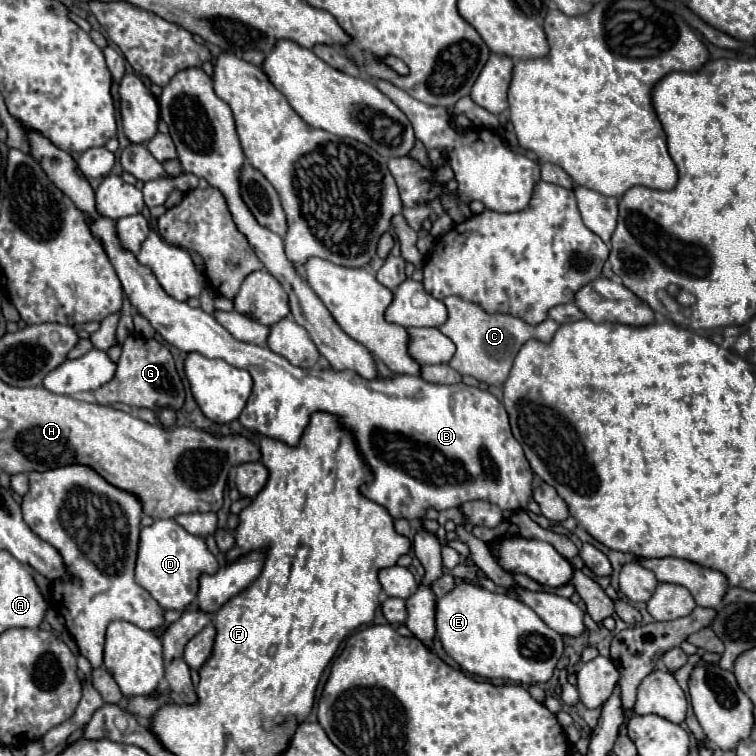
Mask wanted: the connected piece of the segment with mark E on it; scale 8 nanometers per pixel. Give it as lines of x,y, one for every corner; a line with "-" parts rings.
460,579
454,591
438,599
436,635
462,671
482,679
504,679
524,685
546,683
564,653
562,637
520,599
504,591
490,593

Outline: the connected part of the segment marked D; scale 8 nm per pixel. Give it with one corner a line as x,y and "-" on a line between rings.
158,519
140,531
136,583
144,587
162,609
184,609
196,599
198,579
202,573
216,573
218,559
208,551
202,537
190,535
174,519

